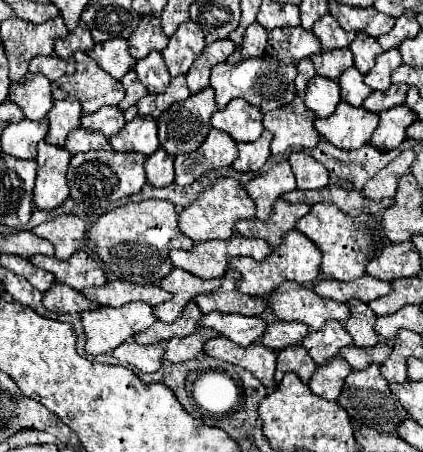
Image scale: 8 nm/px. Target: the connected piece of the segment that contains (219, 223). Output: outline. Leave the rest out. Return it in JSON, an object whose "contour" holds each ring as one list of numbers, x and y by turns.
{"contour":[[217,178,213,184,203,188,203,192,179,212,179,228,193,242,205,240,227,240,233,234,233,226,241,218,255,218,255,204,235,178]]}

